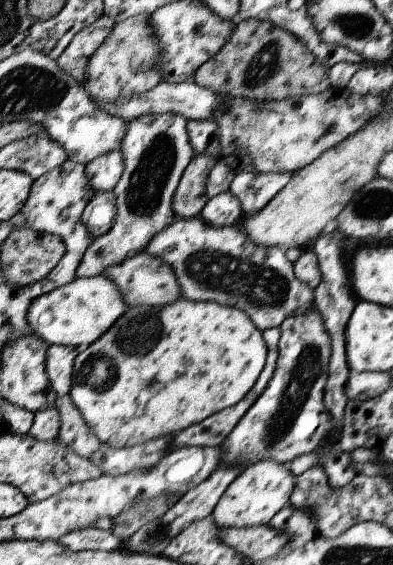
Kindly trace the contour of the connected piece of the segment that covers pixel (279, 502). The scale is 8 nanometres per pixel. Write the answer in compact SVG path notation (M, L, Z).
M258 461L247 466L234 480L228 484L226 490L220 495L218 502L214 505L210 516L220 529L228 527L251 527L268 525L271 518L288 502L289 494L294 486L294 477L288 471L288 465L277 465L272 461Z

